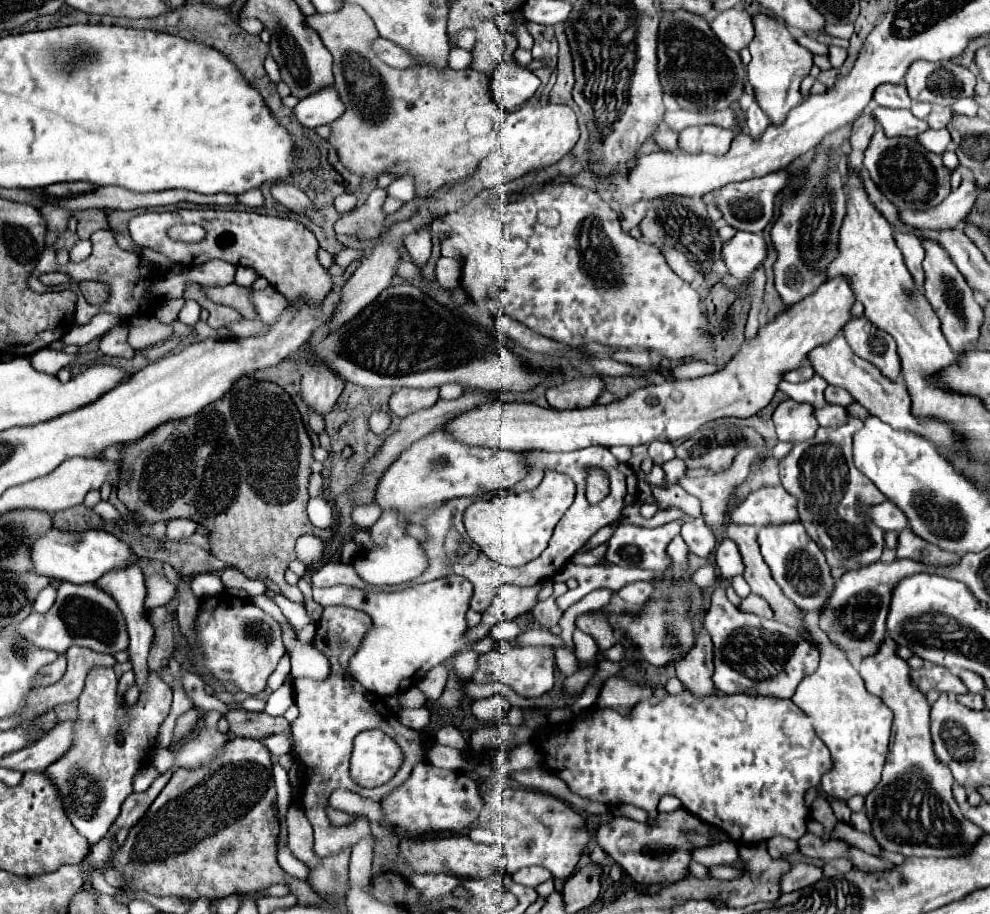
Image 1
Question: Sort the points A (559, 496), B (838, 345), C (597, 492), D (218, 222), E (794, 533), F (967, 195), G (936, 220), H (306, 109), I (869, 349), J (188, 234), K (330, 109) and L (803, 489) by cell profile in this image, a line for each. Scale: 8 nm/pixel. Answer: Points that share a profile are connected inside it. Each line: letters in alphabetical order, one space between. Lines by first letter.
A
B
C
D
E
F G
H K
I
J
L

